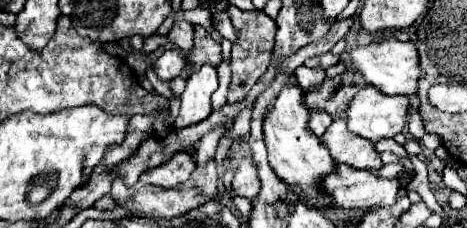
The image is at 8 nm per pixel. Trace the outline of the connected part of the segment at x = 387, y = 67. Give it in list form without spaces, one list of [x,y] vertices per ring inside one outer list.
[[[394,37],[384,39],[380,43],[372,41],[368,45],[358,45],[348,51],[348,67],[360,71],[364,81],[376,87],[380,93],[386,95],[412,95],[418,89],[418,51],[410,41],[394,41]]]

